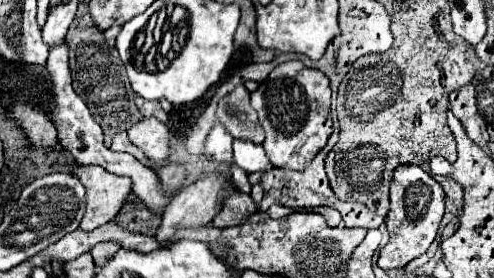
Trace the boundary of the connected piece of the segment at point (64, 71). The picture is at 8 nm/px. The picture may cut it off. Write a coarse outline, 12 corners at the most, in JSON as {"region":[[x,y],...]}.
{"region":[[68,43],[50,47],[50,117],[78,165],[134,181],[160,213],[168,197],[152,169],[104,145],[100,125],[74,93]]}

